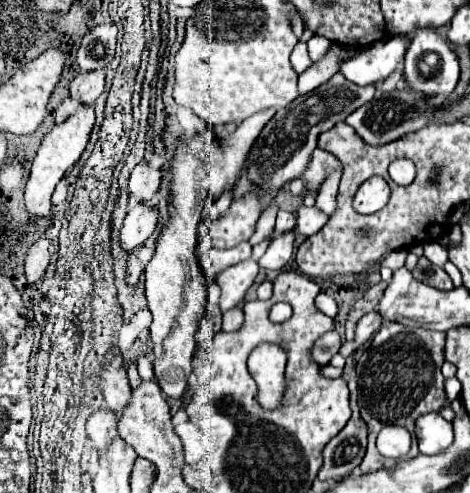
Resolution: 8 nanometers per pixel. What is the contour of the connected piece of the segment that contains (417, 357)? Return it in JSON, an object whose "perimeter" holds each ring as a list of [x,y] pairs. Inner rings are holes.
{"perimeter":[[[382,324],[380,332],[374,334],[370,346],[362,352],[356,374],[358,374],[358,406],[360,416],[368,424],[368,450],[360,464],[362,472],[374,472],[386,468],[386,458],[376,452],[376,436],[386,424],[404,426],[414,434],[414,422],[418,416],[438,412],[446,406],[444,398],[444,376],[440,372],[444,364],[444,334],[410,328],[400,324]],[[422,348],[426,352],[420,352]]]}

